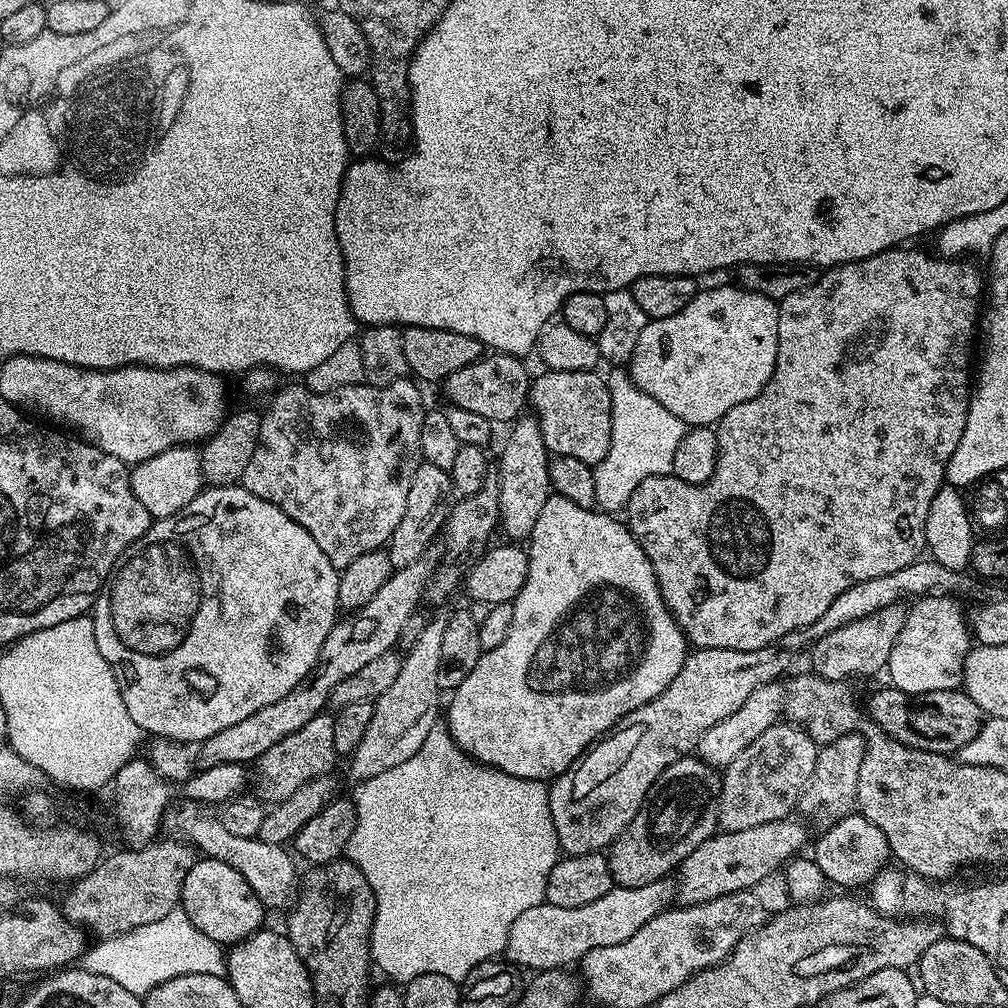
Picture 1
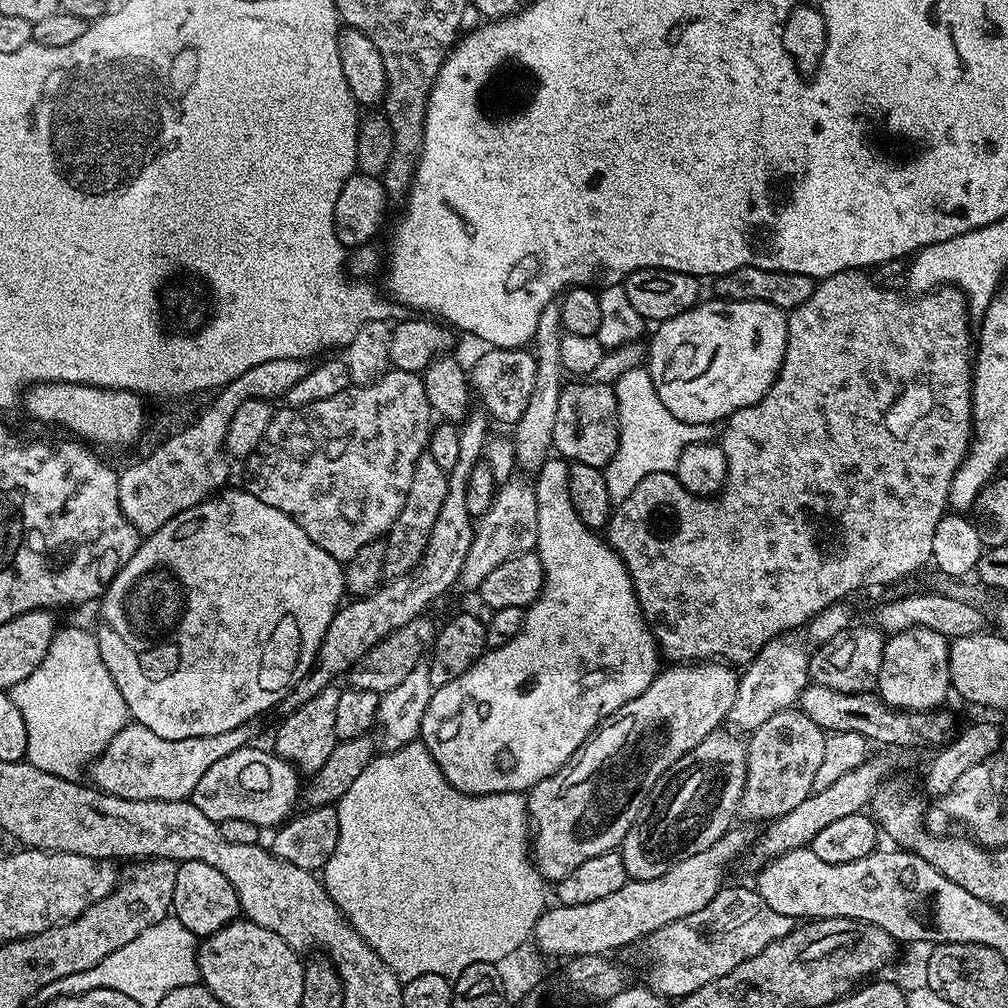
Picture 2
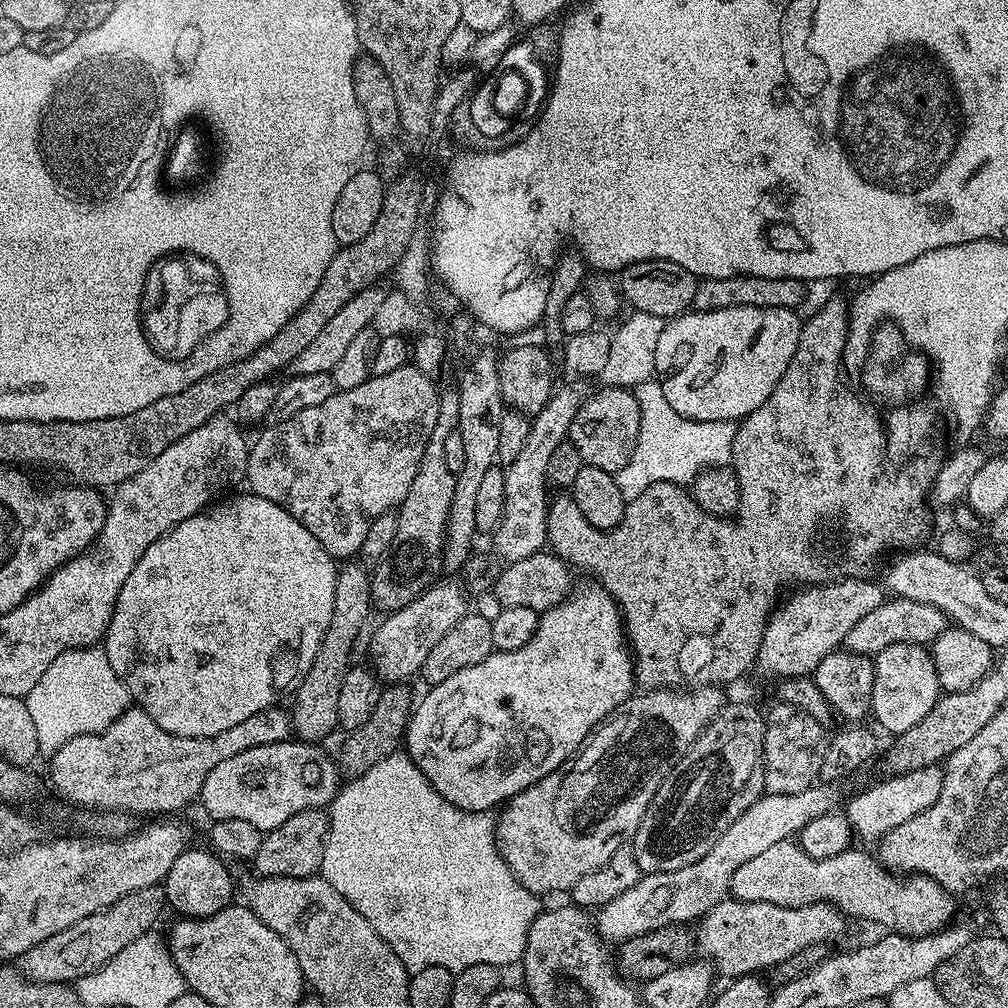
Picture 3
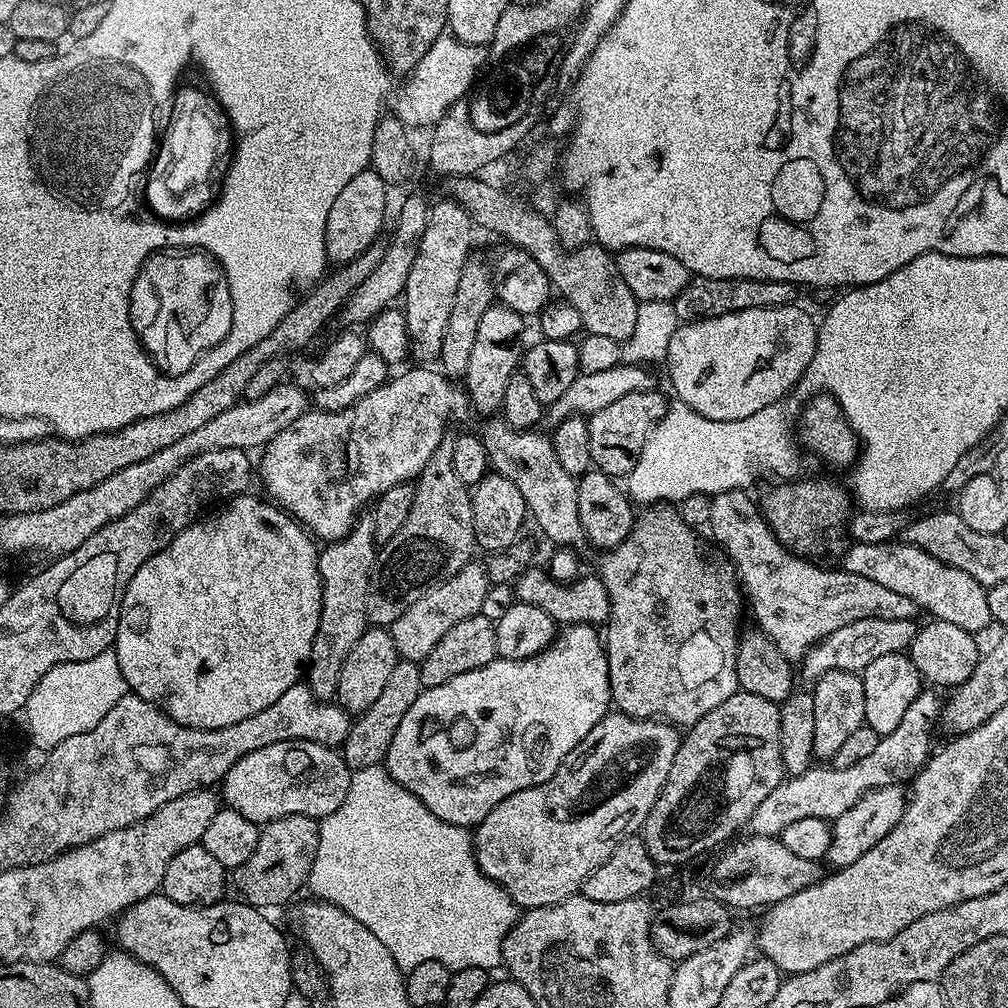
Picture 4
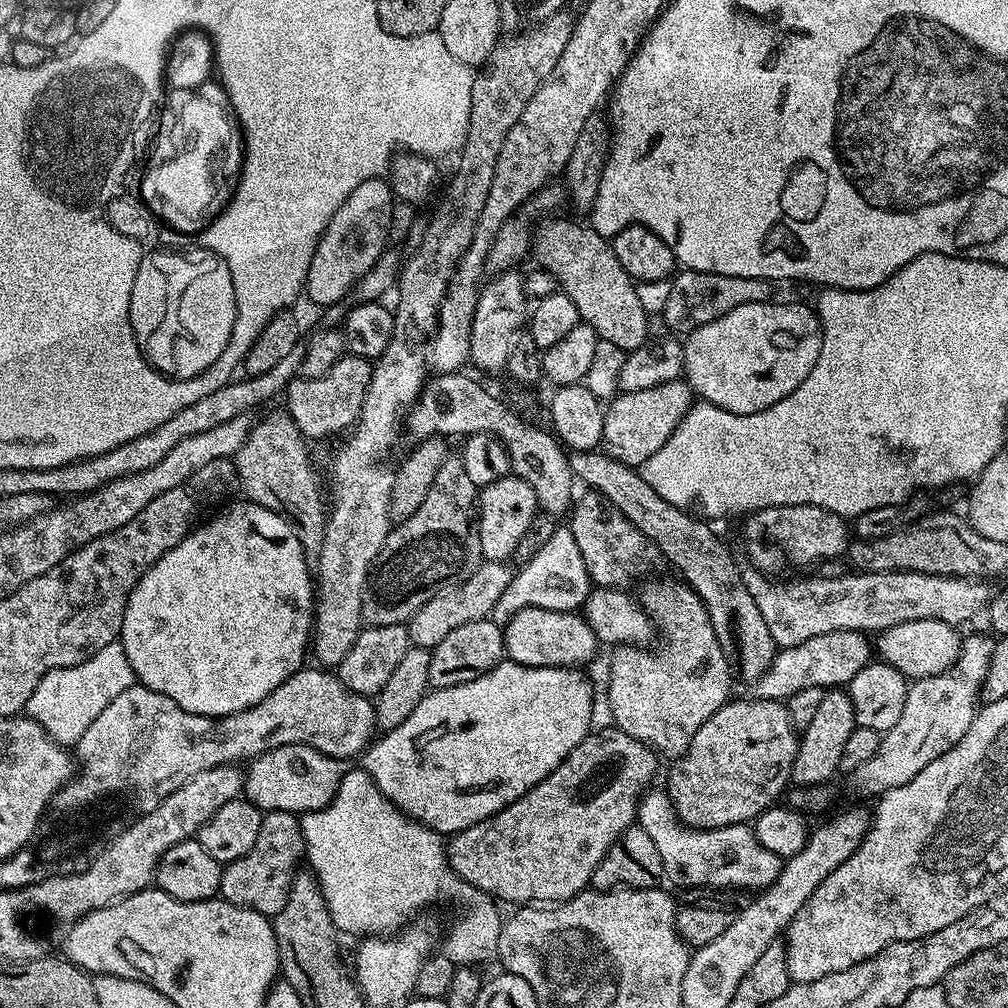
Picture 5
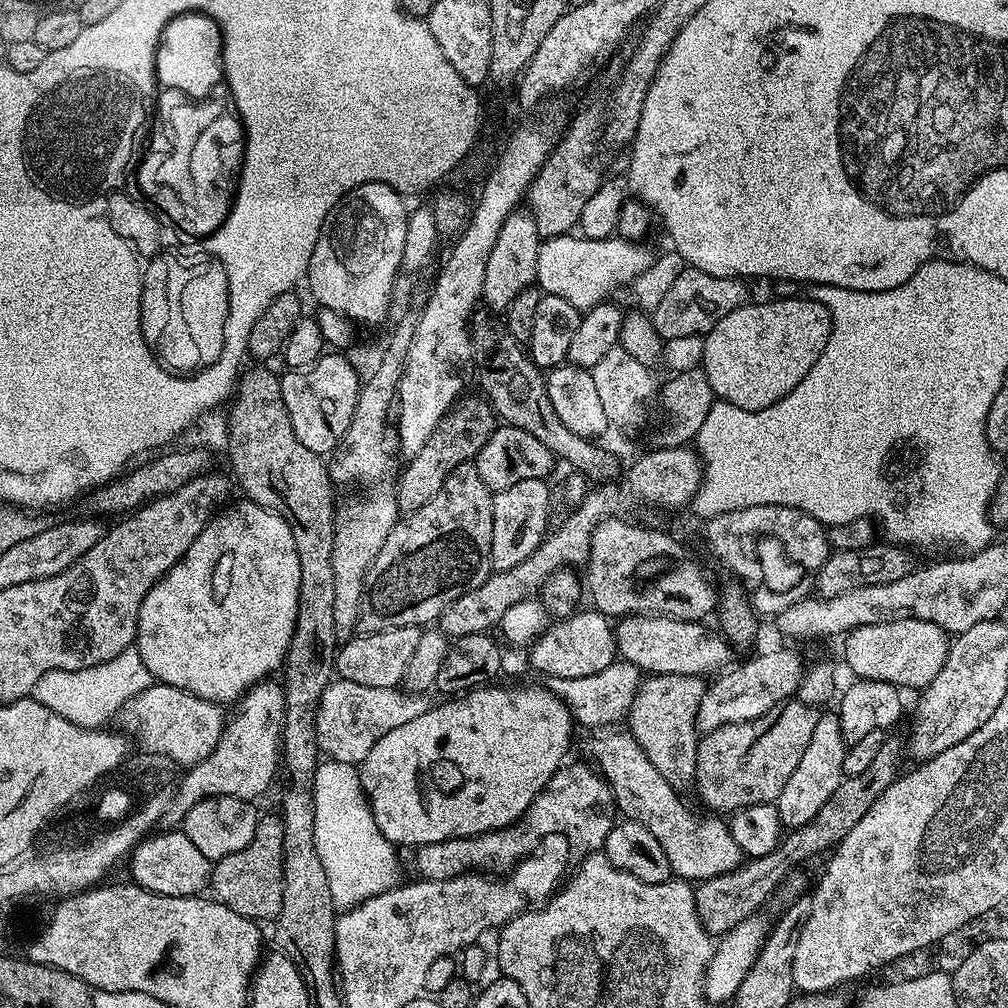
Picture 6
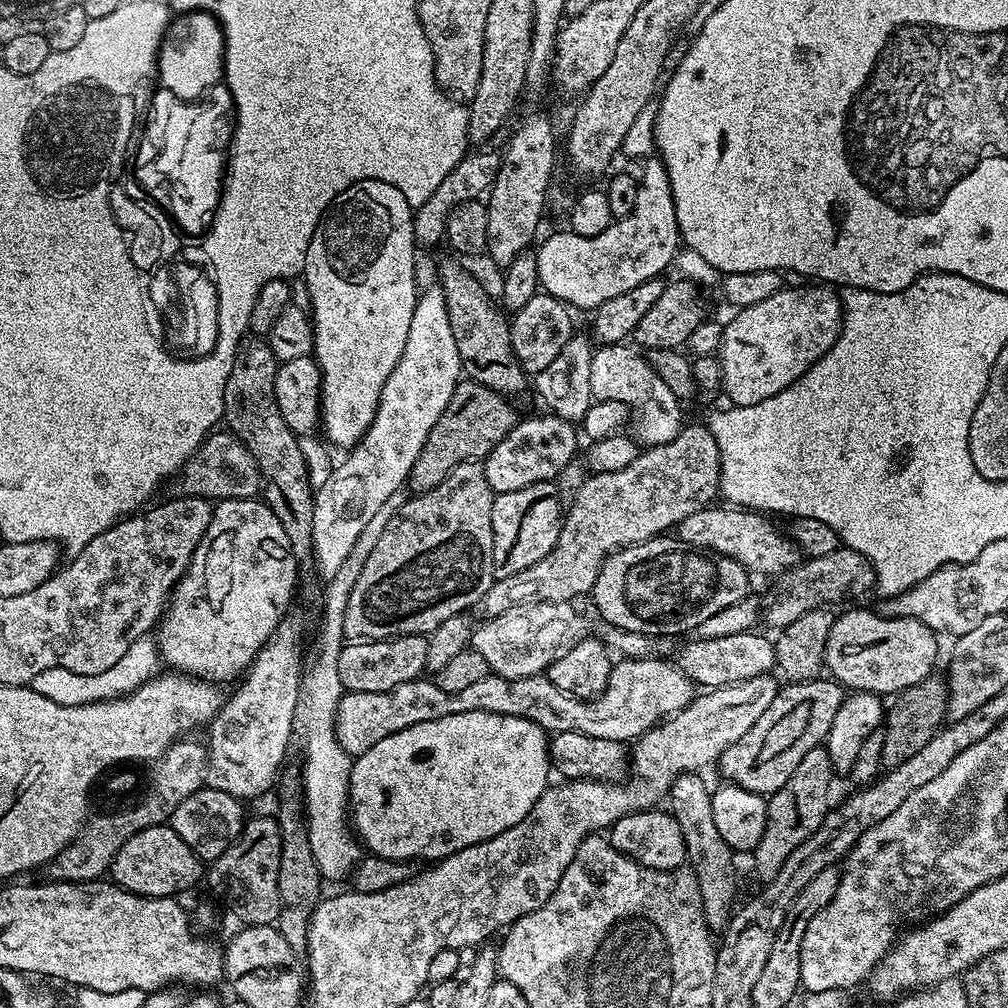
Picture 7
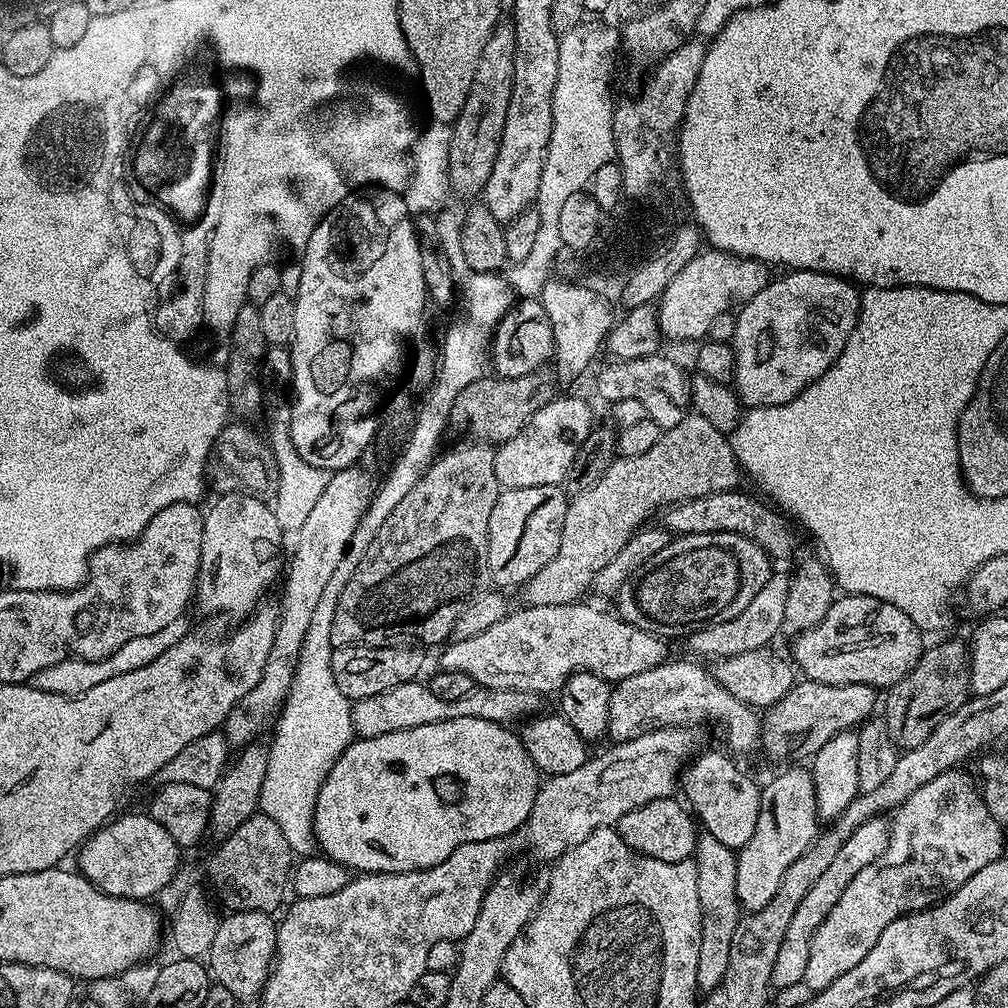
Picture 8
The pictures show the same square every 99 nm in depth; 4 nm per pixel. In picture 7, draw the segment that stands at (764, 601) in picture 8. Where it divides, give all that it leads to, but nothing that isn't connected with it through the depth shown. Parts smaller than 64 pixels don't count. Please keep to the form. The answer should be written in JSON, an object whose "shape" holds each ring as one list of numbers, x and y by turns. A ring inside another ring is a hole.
{"shape":[[838,547,834,554,822,554,822,558,808,558,796,565,796,567,783,573,779,577,780,593,776,596,773,604,765,603,762,608,763,623,768,623,773,630,779,630,790,626,790,622,795,622,797,618,802,618,810,610,821,606,837,606,843,600,848,600,851,596,860,596,863,592,872,592,876,582,876,571,872,569,872,564,862,554,846,547]]}

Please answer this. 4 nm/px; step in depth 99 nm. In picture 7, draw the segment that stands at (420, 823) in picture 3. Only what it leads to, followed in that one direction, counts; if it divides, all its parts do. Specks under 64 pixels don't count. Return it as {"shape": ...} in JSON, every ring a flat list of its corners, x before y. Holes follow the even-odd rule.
{"shape":[[403,491,390,494,378,514,366,522,362,534,358,534,358,542,354,542,354,550,342,562,338,574,330,578,324,585,324,605,320,608,320,633,316,636,316,657,312,665,303,669,298,690,298,706,294,710,292,730,295,743,304,744,304,772,302,771,302,799,308,821,308,837,310,850,314,850,314,858,320,867,321,877,325,881,340,880,349,875,361,859,362,848,357,837,350,831,350,805,348,802,348,783,353,757,344,751,344,747,336,737,336,711,340,705,340,697,345,690,338,678,338,654,344,649,344,619,346,618,346,602,350,602,350,590,354,582,358,582,358,574,362,574,362,566,366,566,366,558,378,538,382,538,382,530,390,518,406,499]]}

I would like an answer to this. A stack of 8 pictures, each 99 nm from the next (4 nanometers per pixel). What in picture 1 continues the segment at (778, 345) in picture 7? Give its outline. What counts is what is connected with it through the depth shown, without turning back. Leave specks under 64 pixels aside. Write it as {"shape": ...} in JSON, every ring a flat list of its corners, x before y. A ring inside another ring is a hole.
{"shape":[[729,284,697,291,695,298,670,318,649,320,630,359,632,381,654,402,662,402,670,414,682,418,686,426,719,424,726,410,734,410,738,402,750,402,774,374,778,358,777,301]]}

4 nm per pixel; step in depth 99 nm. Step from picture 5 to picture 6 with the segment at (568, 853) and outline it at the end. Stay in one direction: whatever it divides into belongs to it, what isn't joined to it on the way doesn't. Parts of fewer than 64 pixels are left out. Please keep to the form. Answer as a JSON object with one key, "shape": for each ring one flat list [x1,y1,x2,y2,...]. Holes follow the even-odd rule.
{"shape":[[570,764,552,775,515,824,477,836,461,836,459,840,419,845,415,849,415,875,425,880,445,880,473,870,481,874,507,874,525,856,535,852,542,838,554,835,563,836,569,849,577,848,580,854,601,851,614,823,612,791,595,767]]}

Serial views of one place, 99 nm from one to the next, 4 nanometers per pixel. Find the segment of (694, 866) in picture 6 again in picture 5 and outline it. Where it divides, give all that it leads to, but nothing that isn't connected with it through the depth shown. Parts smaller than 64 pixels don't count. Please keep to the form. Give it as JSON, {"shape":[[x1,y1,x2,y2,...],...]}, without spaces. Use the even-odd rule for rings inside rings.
{"shape":[[648,790,639,797,635,823,658,846,667,883,688,890,763,890,773,884,780,874,782,858,770,854,756,840,748,824,731,824,721,828,689,828,676,816,667,791]]}

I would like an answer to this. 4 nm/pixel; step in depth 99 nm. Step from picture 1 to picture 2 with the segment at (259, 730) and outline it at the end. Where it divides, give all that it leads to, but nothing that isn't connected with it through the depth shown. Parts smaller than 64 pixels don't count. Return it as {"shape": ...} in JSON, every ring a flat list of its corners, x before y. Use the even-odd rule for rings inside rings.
{"shape":[[472,410,459,425,460,437,458,443,458,462,454,466,454,470,448,473,448,489,446,490,446,498,442,502,442,510,438,510,438,522,434,522,434,530,430,534,430,542,426,546,426,554,420,559,420,564,414,570,410,570,404,576,398,576,389,579,387,582,381,583,375,592,368,593,367,596,361,596,353,599,353,604,345,603,337,608,334,618,330,622,330,626,326,630,326,634,320,643,320,650,316,653,316,663,312,665,312,669,302,677,292,691,285,695,282,701,282,708,285,713,294,711,295,708,301,708,306,702,310,702,310,698,314,698,314,694,318,694,323,688,329,687,333,683,335,676,343,677,345,673,351,669,357,660,362,660,364,655,370,651,375,644,382,642,382,638,386,638,394,630,398,630,402,626,406,626,406,622,410,622,414,618,425,615,429,610,428,604,432,604,439,598,443,592,448,592,451,588,457,587,460,579,460,571,462,570,462,562,466,562,466,554,470,551,470,544,474,535,474,518,470,514,469,507,466,506,466,486,470,483,470,474,474,470,474,466,481,463,484,455,484,445,487,444,490,437,488,430,490,420,483,411]]}

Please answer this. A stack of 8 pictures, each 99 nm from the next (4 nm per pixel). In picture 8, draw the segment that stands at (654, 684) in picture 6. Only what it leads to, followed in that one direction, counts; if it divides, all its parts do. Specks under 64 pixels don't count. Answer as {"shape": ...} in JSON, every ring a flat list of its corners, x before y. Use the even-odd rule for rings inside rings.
{"shape":[[701,831,696,838,694,863,698,870,698,906,702,906,702,942,698,942,696,986,701,993,707,994,719,986,726,974,726,965,730,963,730,942,734,942,734,930,738,930,742,915,736,894,738,862,733,849,722,846,722,842,709,832]]}

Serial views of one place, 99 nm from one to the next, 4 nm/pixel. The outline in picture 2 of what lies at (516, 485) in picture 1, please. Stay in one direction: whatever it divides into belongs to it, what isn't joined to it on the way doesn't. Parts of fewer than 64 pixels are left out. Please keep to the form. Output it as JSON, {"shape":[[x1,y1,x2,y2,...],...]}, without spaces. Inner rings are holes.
{"shape":[[557,301,547,304,535,328,532,339,532,353,535,358,535,384,530,400,526,404,520,419,512,426,517,465,523,469,537,471,548,459,552,448,552,434,558,412,558,398,564,385,564,367,561,364,561,338,564,335,561,326,561,310]]}

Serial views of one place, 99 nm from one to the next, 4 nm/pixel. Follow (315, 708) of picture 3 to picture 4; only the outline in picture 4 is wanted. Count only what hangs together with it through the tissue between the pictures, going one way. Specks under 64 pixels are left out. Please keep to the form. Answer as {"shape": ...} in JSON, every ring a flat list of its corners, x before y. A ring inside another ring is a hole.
{"shape":[[368,518,357,520,350,534,325,543,319,549,322,614,318,618,318,634,314,634,314,646,306,665,306,683,317,700,331,701,335,697,342,662,346,662,346,654,354,650,354,642,358,642,365,628,369,627,366,594,377,551,374,526]]}

